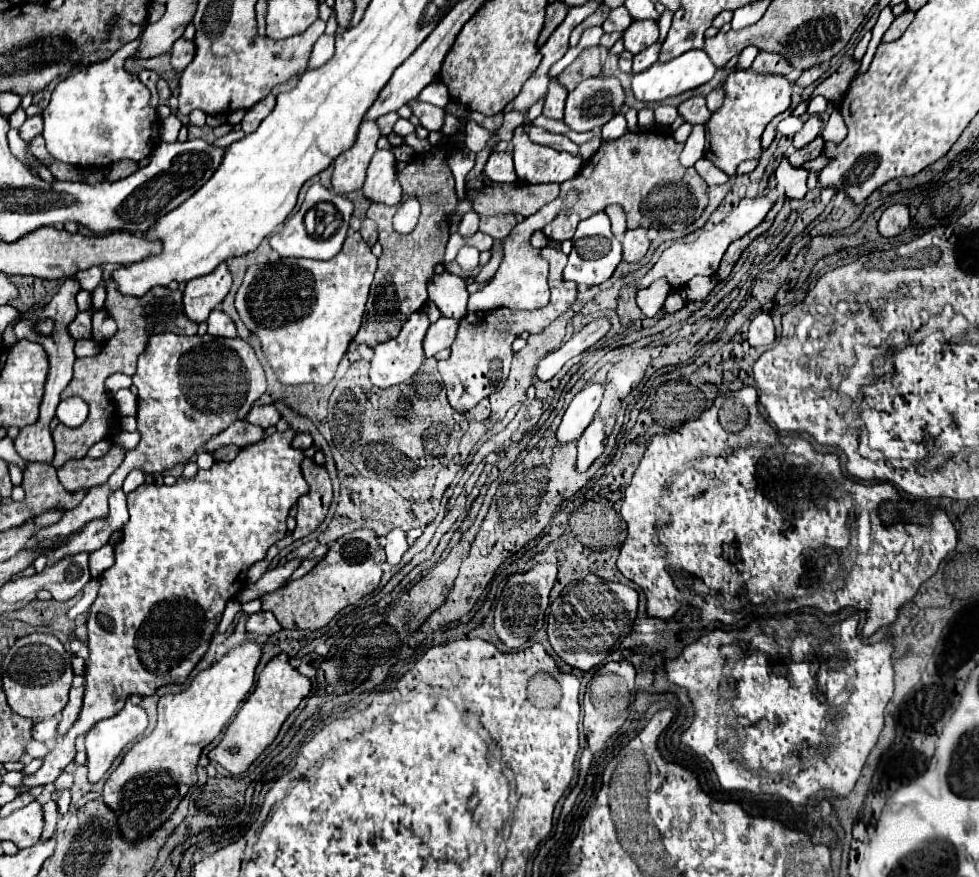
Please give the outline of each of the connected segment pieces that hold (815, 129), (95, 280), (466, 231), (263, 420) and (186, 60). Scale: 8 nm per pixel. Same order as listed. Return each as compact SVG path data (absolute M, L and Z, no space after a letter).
M811 115L811 117L805 121L803 129L793 137L793 145L795 145L795 149L805 147L807 143L811 143L811 141L821 133L821 129L823 129L823 121L821 121L821 117L819 117L819 115Z
M91 267L91 269L85 269L85 271L77 271L73 275L73 279L81 285L81 289L85 289L89 293L93 293L93 289L101 283L101 277L103 277L103 273L101 273L99 267Z
M465 213L461 227L459 227L459 233L465 237L471 237L477 229L479 229L479 215L477 213Z
M255 405L249 411L249 415L245 417L245 421L251 423L251 425L259 425L259 427L267 429L267 427L273 427L279 421L279 413L277 413L277 409L273 405L265 405L265 407Z
M177 39L173 45L173 53L171 53L171 65L175 67L175 71L183 71L195 57L195 43L187 41L187 39Z

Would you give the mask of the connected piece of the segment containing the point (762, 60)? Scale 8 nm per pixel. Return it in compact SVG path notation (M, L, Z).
M759 53L751 65L751 71L761 75L789 75L793 69L783 57L777 57L777 53Z

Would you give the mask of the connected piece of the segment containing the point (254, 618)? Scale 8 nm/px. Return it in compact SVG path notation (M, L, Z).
M260 611L251 615L246 622L249 633L277 633L281 627L275 621L275 616L270 611Z

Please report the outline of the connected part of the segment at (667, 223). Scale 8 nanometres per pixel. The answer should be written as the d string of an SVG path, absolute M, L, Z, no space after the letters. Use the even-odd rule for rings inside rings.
M625 133L613 141L603 141L599 151L589 161L585 161L583 169L571 181L561 183L563 193L569 193L571 189L575 189L579 193L579 201L569 209L567 207L561 209L559 215L543 229L547 239L559 241L559 243L571 239L581 219L605 209L611 203L617 203L625 209L627 229L635 229L635 227L643 227L643 229L669 227L673 231L685 229L687 225L691 225L695 219L701 217L703 209L709 203L709 197L707 197L707 183L699 177L699 173L693 167L683 167L679 163L681 151L683 151L683 143L677 143L667 133ZM633 149L639 149L639 155L633 155Z

